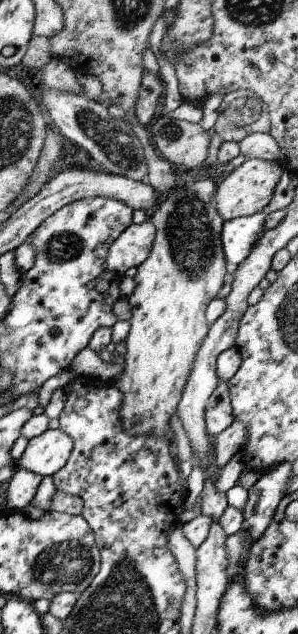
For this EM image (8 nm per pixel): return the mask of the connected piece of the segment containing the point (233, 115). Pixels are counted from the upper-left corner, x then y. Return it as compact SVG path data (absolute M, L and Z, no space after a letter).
M249 89L227 93L217 109L214 128L224 142L239 142L251 133L270 132L267 105Z

